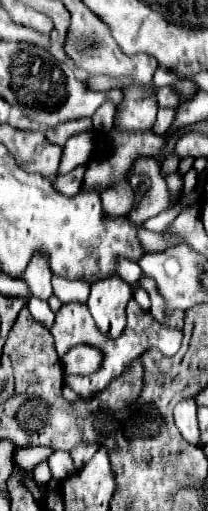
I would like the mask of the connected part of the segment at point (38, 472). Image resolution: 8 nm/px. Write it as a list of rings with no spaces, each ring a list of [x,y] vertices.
[[[47,461],[39,463],[39,465],[33,469],[33,479],[35,479],[37,483],[47,483],[47,481],[51,481],[51,471],[49,471]]]

